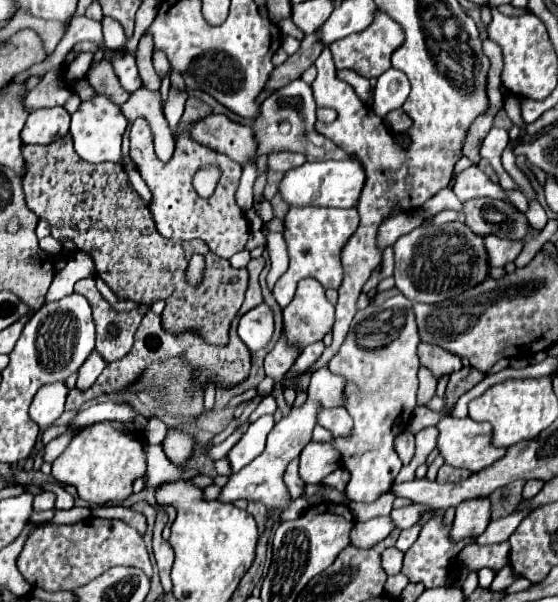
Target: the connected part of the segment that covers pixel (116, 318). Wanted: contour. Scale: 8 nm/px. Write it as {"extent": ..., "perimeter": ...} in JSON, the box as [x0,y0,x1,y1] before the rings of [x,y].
{"extent":[75,277,151,363],"perimeter":[[[95,277],[77,281],[75,291],[85,295],[93,309],[93,319],[97,325],[97,351],[103,355],[103,359],[111,363],[125,357],[133,345],[133,335],[151,305],[139,305],[129,313],[115,311],[97,291]]]}

